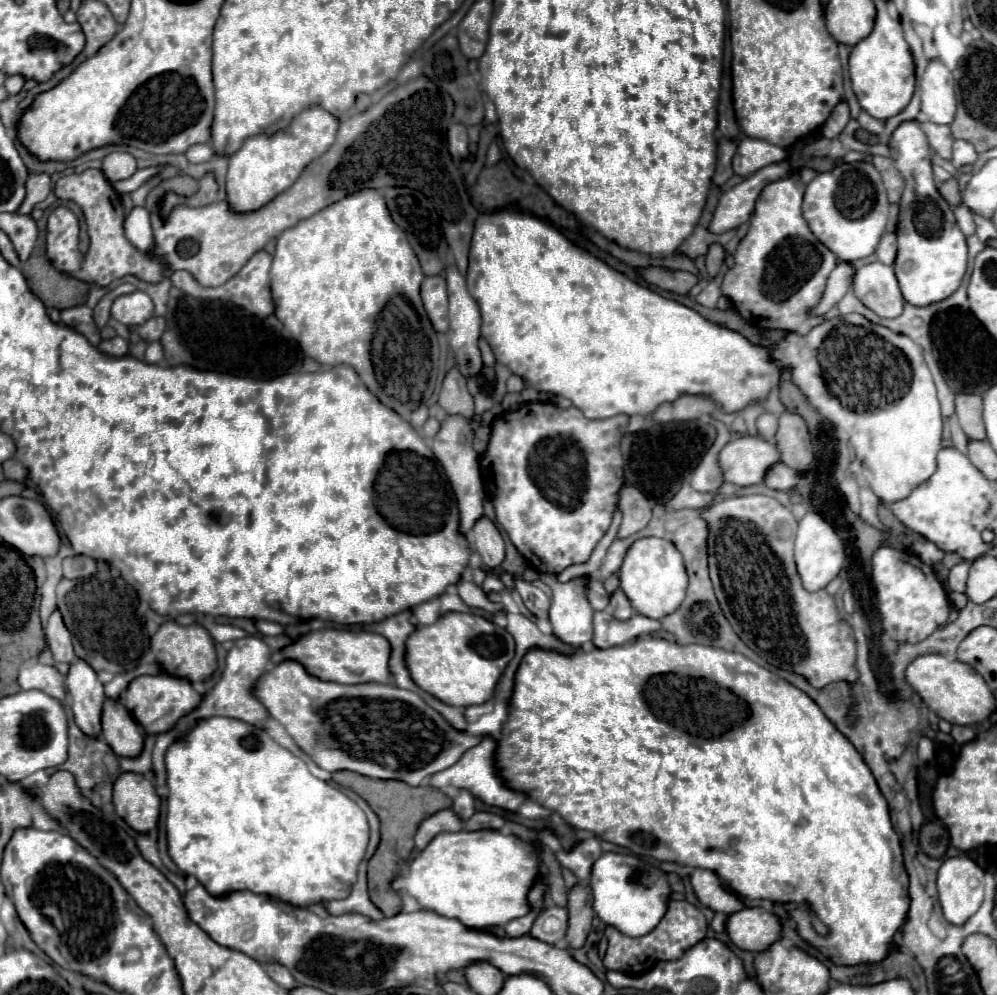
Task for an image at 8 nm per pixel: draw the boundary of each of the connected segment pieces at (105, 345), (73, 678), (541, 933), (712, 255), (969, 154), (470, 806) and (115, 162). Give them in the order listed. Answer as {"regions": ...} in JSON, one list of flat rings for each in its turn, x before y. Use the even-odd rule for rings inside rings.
{"regions":[[[114,337,114,339,108,339,108,341,102,341,100,345,98,345,98,349,100,351,104,351,104,353,108,353,108,355,114,355,114,357,122,357,122,355,126,355,128,353,128,341,124,339,124,337]],[[76,659,70,663,66,673,66,689,72,697,72,713,74,721,86,735,100,733,100,715,104,701,104,685,100,683,96,671,84,663,84,659]],[[552,905,540,911,540,915,534,921,534,927,530,931,532,937,550,943,550,945,560,945,568,929,568,913,564,907]],[[712,243,706,253,706,271,710,277,716,277,724,261,724,247,718,243]],[[954,141,954,151,952,151,952,165,962,167,962,165,972,165,976,161,978,153,968,141]],[[460,789,458,795,454,797,454,805,452,805,454,813,458,813,462,819,470,819,474,815,474,797,470,791]],[[114,151,114,153,108,153,104,159,102,159,102,171,104,175,108,177,108,181,120,181,120,179,128,179,136,173,136,159,126,153,126,151]]]}

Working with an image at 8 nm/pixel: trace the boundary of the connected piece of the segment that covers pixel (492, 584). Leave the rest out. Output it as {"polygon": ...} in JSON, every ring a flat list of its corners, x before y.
{"polygon":[[488,575,486,579,484,579,484,583,482,583,482,591,488,595,488,593,498,593,498,591,504,591,504,585,502,585,502,581,498,579,498,577,494,577,494,575]]}

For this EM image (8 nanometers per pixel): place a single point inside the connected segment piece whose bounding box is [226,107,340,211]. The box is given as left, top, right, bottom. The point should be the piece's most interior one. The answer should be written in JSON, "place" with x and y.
{"place":[265,165]}

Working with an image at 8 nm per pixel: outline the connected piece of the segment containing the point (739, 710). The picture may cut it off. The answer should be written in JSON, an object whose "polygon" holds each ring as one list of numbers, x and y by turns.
{"polygon":[[640,637,628,647,594,649,590,653,574,653,572,657,532,649,524,655,516,671,508,721,504,725,502,741,498,743,496,763,500,777,508,787,526,793,542,807,556,811,576,829,590,831,604,841,626,847,634,855,710,869,740,897,768,899,774,903,808,903,810,911,798,907,788,915,796,921,798,935,836,965,852,967,880,963,890,955,894,949,894,935,904,927,904,915,908,915,908,873,904,871,900,837,892,827,888,803,880,793,872,771,868,771,868,765,854,745,804,691,740,653,704,645,678,645,656,637]]}

